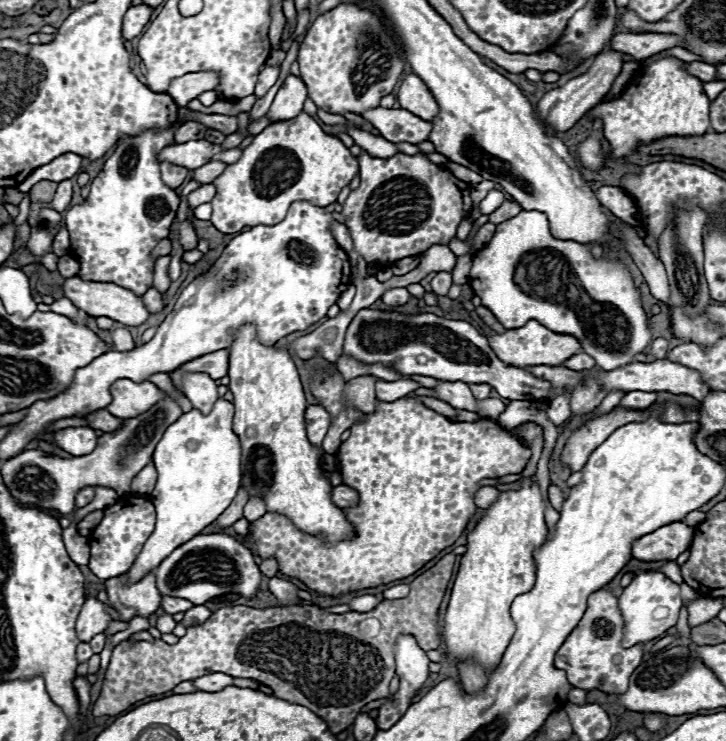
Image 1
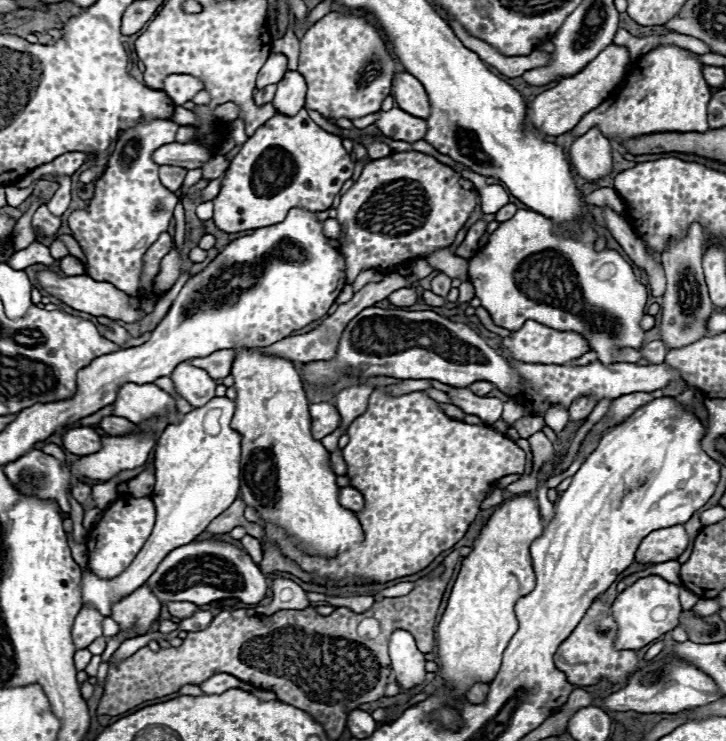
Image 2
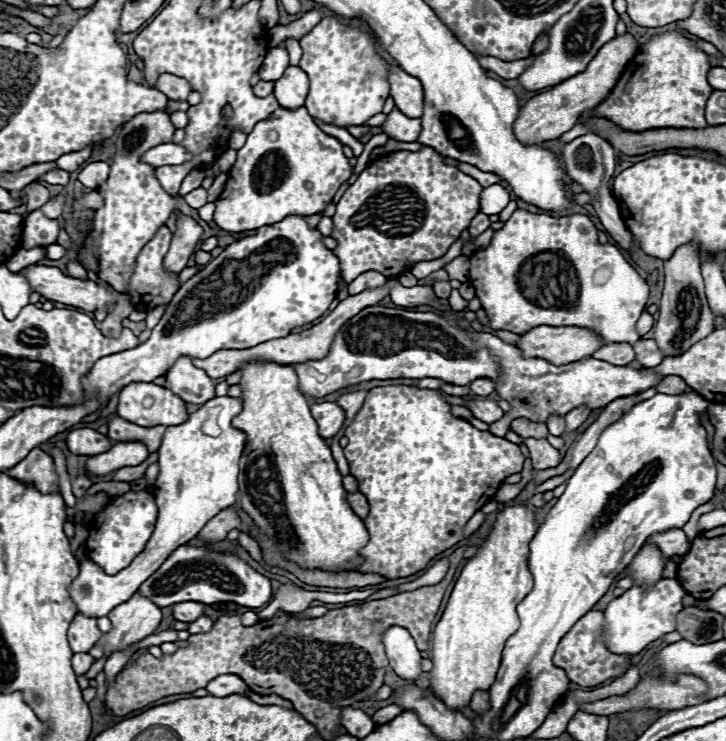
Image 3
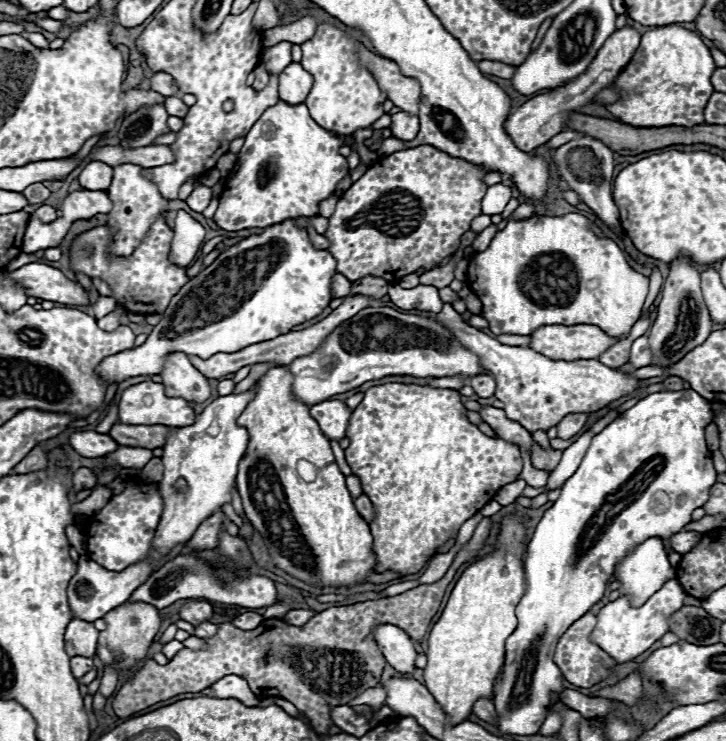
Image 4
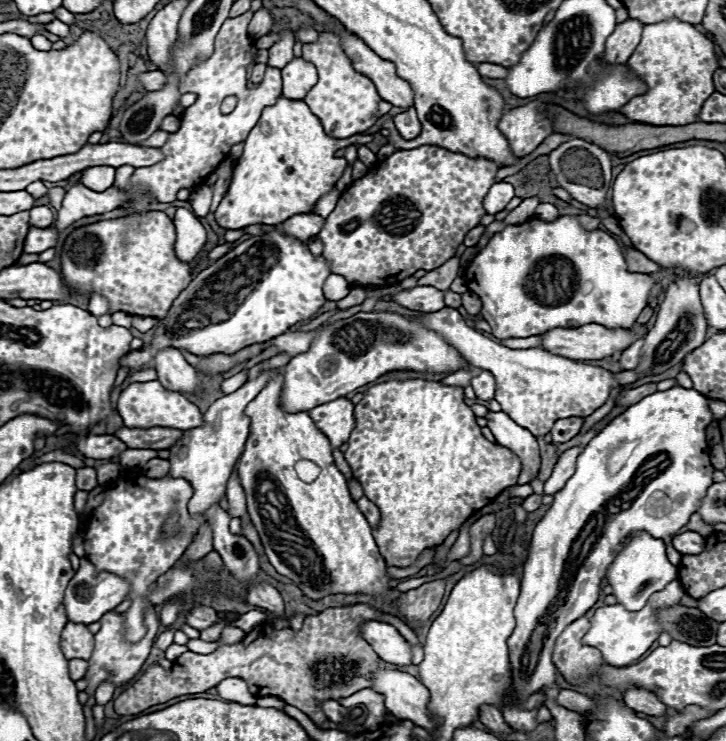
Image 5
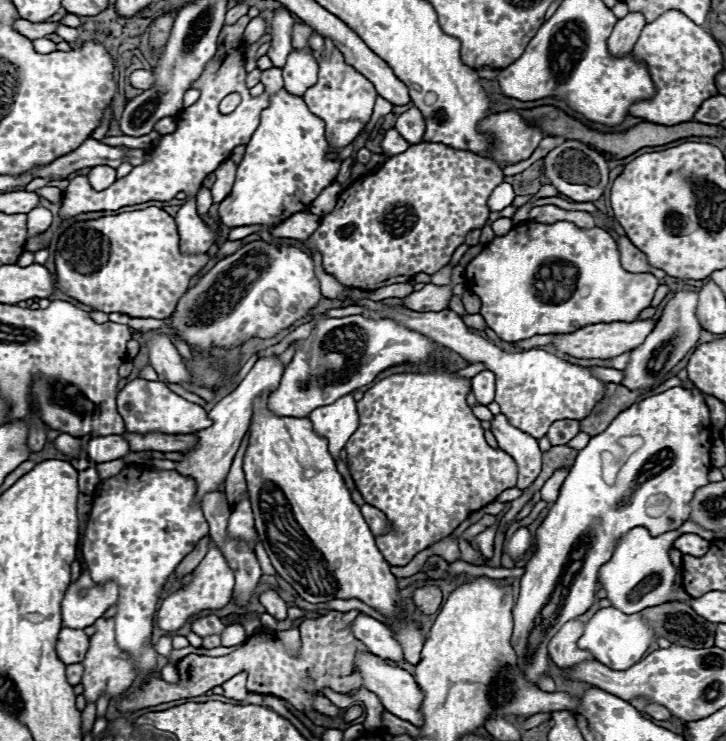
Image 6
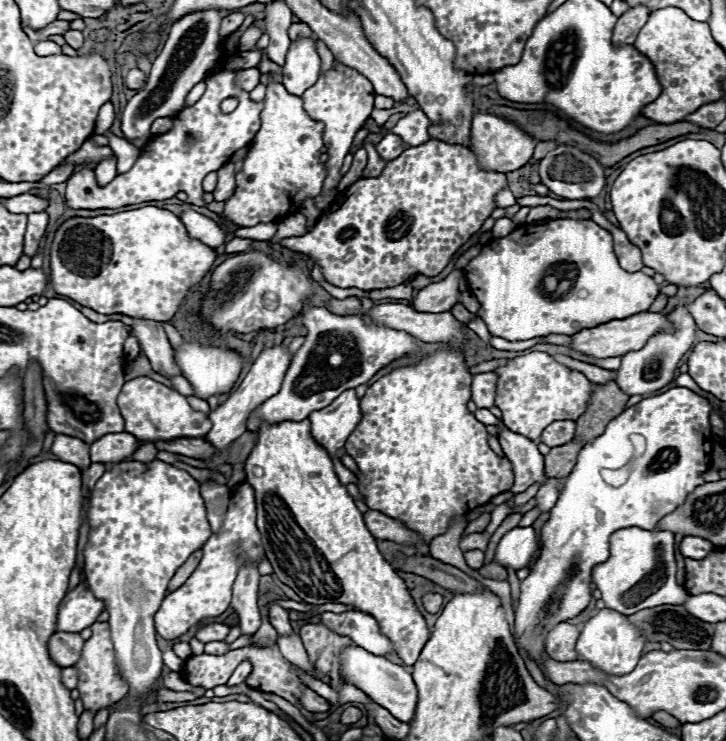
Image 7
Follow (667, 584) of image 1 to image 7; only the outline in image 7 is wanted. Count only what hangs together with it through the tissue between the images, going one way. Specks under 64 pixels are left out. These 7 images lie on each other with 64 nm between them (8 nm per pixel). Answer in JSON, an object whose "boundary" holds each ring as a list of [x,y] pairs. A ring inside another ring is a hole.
{"boundary":[[[604,608],[604,610],[598,610],[598,614],[584,624],[580,638],[576,642],[576,652],[580,662],[590,662],[598,670],[604,670],[604,674],[628,674],[636,668],[636,662],[642,656],[644,644],[646,642],[640,636],[640,630],[636,630],[624,618],[624,614]]]}

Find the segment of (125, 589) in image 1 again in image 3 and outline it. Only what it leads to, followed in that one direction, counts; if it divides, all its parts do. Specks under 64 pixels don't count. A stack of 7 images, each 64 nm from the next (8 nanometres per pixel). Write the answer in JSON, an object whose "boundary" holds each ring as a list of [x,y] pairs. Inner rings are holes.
{"boundary":[[[134,594],[130,600],[116,606],[108,614],[108,620],[112,622],[112,630],[102,634],[100,646],[106,656],[112,656],[114,652],[122,652],[154,634],[162,614],[154,602]]]}

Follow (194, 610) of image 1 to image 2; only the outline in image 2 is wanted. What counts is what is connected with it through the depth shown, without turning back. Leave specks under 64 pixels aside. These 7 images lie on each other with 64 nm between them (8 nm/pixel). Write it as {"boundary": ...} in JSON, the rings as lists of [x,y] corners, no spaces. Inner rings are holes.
{"boundary":[[[198,610],[194,616],[186,618],[180,622],[180,630],[204,630],[204,626],[208,626],[208,622],[212,622],[212,614],[206,610]]]}

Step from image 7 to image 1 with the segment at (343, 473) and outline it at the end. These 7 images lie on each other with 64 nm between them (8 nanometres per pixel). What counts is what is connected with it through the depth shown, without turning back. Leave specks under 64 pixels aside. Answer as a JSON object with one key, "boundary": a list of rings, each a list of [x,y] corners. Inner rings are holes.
{"boundary":[[[312,404],[306,408],[306,432],[308,432],[308,440],[314,446],[322,444],[322,438],[326,436],[330,424],[332,424],[332,416],[326,412],[324,406]]]}

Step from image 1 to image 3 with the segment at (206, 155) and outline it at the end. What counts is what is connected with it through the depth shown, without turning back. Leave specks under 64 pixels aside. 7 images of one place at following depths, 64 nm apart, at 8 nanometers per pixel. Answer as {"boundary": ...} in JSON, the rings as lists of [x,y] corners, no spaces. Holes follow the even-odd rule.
{"boundary":[[[160,144],[160,146],[154,146],[152,150],[144,152],[140,156],[142,162],[148,162],[148,166],[172,166],[172,164],[182,164],[182,162],[188,162],[192,158],[192,154],[188,154],[184,148],[180,148],[178,144]]]}

